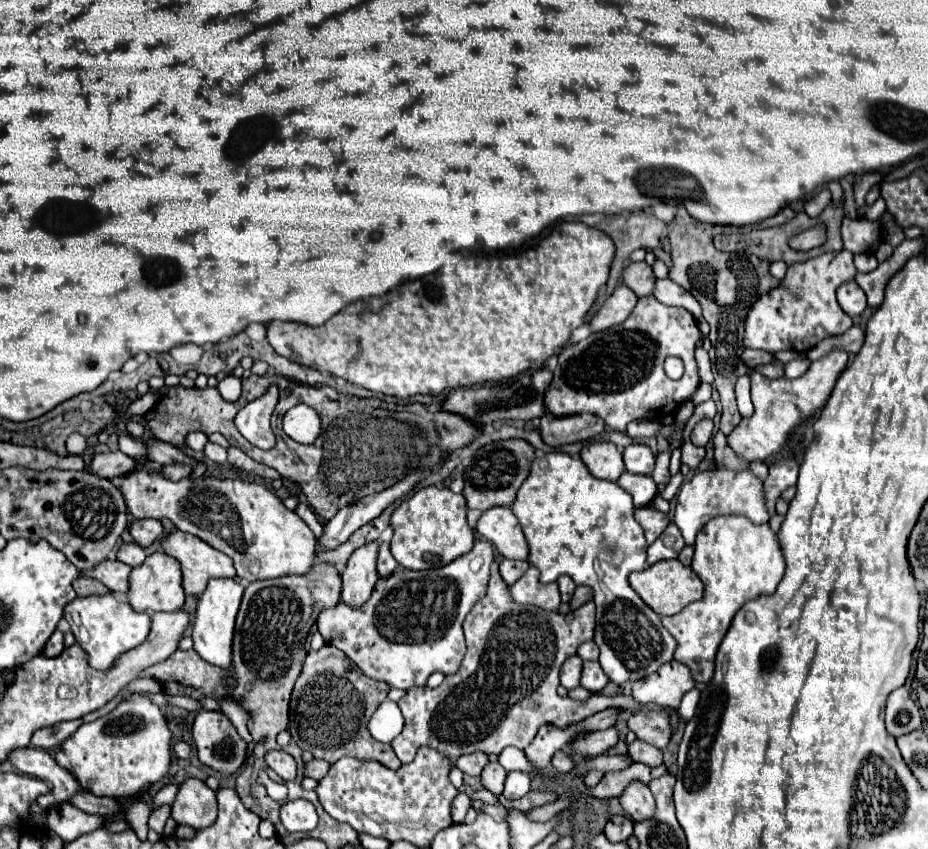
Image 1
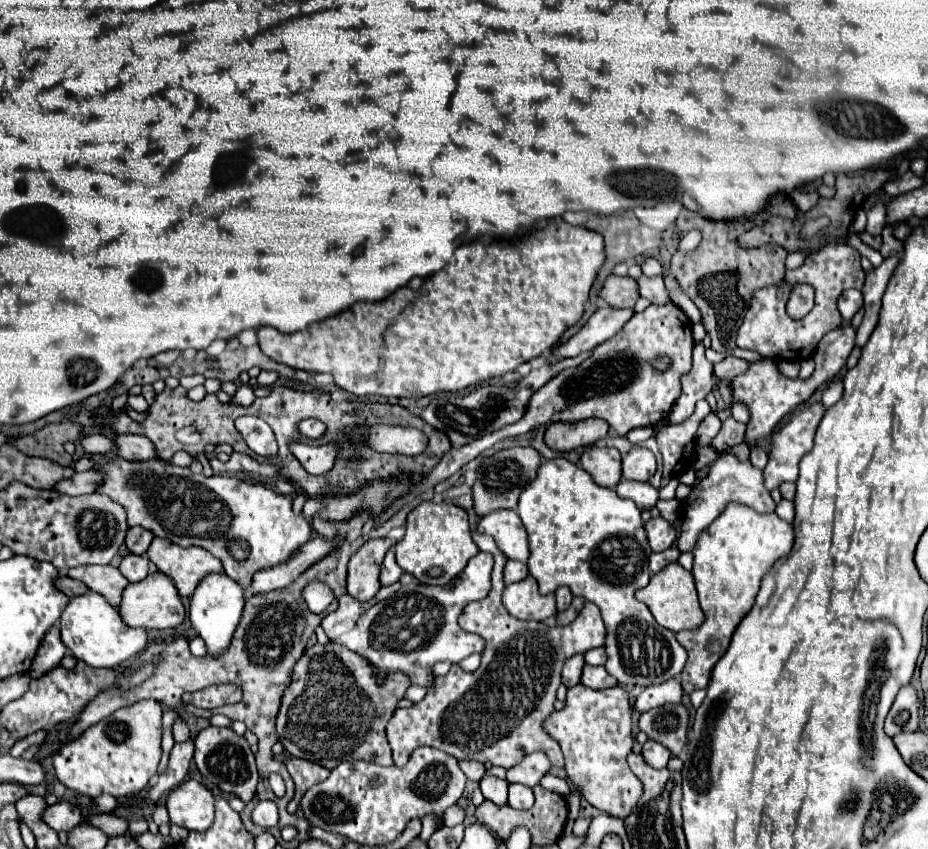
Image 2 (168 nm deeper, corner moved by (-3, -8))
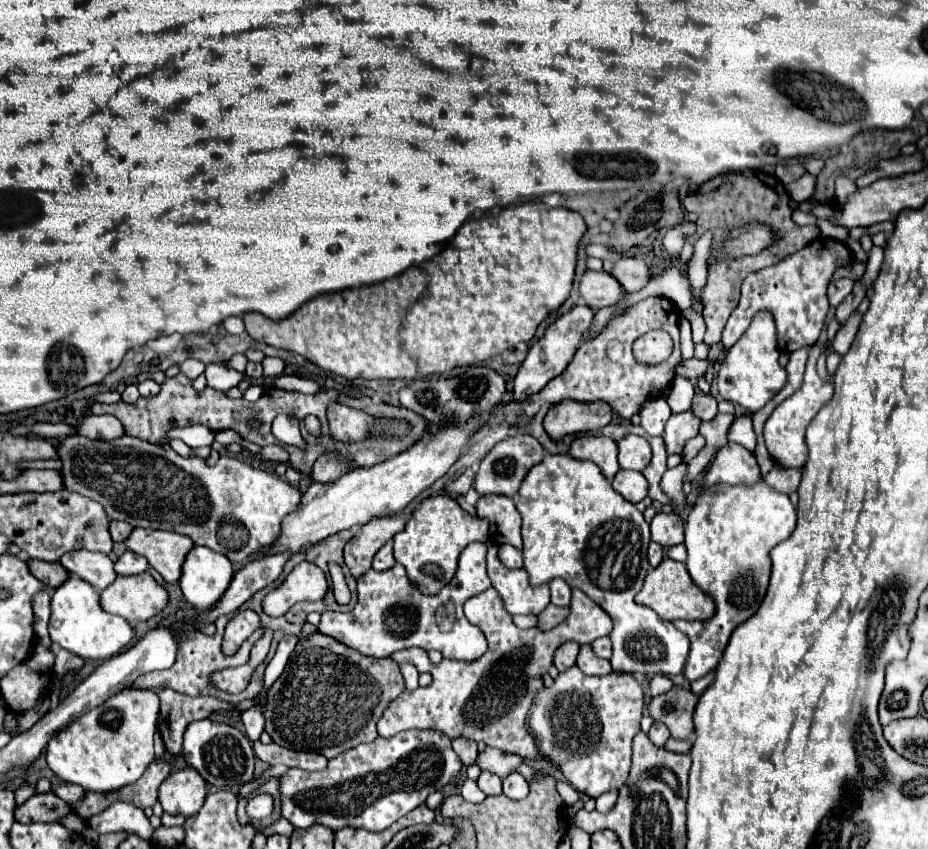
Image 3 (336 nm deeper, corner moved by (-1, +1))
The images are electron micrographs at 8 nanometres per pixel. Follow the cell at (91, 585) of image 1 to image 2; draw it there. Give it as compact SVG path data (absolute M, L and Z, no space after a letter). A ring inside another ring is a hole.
M60 576L60 578L56 580L56 586L58 586L66 596L70 596L70 598L76 598L76 596L80 596L80 594L90 592L90 588L88 588L86 584L82 584L82 582L78 582L78 580L72 580L72 578L68 578L68 576Z

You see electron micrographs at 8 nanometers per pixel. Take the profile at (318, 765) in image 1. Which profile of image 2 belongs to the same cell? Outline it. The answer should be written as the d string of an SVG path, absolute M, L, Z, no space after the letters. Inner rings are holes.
M290 758L290 760L286 762L286 768L288 768L290 776L292 776L294 782L296 782L296 796L294 796L292 804L298 804L300 798L302 798L302 794L304 794L308 788L324 782L324 780L328 778L328 774L330 774L324 766L314 764L314 762L310 762L310 760L300 760L300 758Z

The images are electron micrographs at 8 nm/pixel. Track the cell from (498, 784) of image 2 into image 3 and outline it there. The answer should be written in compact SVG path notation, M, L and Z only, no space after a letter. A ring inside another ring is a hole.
M482 771L478 777L478 787L486 793L486 795L500 795L502 793L502 779L494 773Z

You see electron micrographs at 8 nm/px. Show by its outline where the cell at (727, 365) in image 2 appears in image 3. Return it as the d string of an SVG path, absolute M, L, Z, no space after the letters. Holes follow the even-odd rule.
M688 359L688 361L682 361L678 365L678 371L676 371L676 377L686 377L690 381L696 381L702 373L706 373L708 369L708 361L700 361L700 359Z

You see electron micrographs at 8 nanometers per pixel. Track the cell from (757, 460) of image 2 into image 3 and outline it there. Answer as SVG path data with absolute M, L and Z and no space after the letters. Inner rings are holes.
M742 415L742 417L736 417L730 431L728 431L728 439L734 443L740 443L744 445L748 451L754 451L756 447L756 433L754 433L754 427L752 427L752 417L750 415Z

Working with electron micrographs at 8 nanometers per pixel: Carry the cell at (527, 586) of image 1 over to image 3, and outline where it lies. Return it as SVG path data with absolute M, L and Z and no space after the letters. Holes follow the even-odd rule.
M488 543L488 577L510 615L538 615L550 603L548 585L532 587L524 569L508 569L496 555L496 543Z

